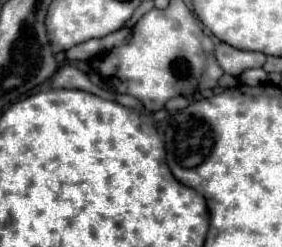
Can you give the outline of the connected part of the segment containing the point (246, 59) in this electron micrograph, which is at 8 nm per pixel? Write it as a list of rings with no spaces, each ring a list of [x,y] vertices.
[[[220,42],[216,46],[216,58],[218,58],[218,64],[222,66],[222,70],[232,76],[240,76],[244,70],[250,70],[250,68],[262,68],[266,62],[266,54],[262,54],[262,52],[238,50],[224,42]]]

